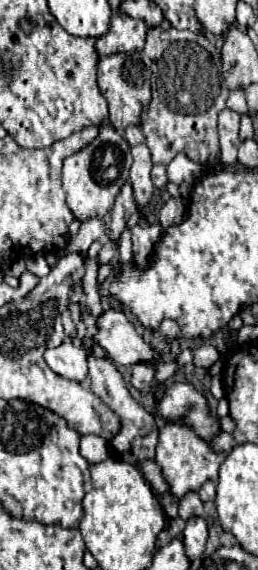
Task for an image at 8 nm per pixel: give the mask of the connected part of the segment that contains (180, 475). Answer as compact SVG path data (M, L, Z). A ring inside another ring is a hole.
M169 420L165 426L159 430L159 444L157 444L157 456L155 462L161 466L165 480L171 486L171 494L181 498L191 490L199 490L203 482L207 480L217 480L217 472L221 466L223 456L215 454L209 450L207 442L199 438L191 426L183 422Z

